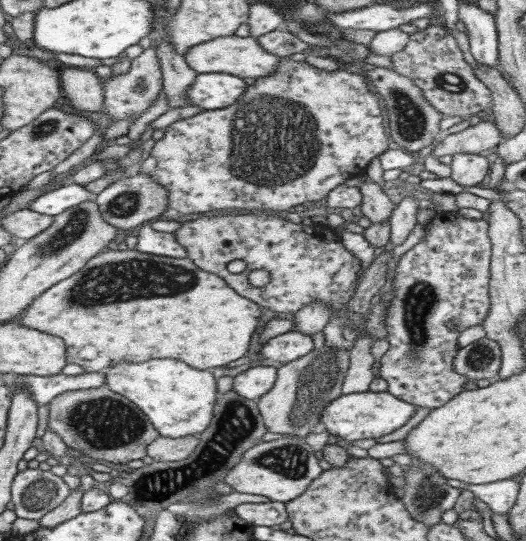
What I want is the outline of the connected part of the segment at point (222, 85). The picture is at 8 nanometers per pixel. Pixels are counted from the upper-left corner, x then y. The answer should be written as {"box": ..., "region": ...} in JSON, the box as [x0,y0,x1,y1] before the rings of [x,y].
{"box":[188,73,248,110],"region":[[[202,73],[188,87],[188,102],[204,110],[234,105],[248,89],[243,79],[226,73]]]}

